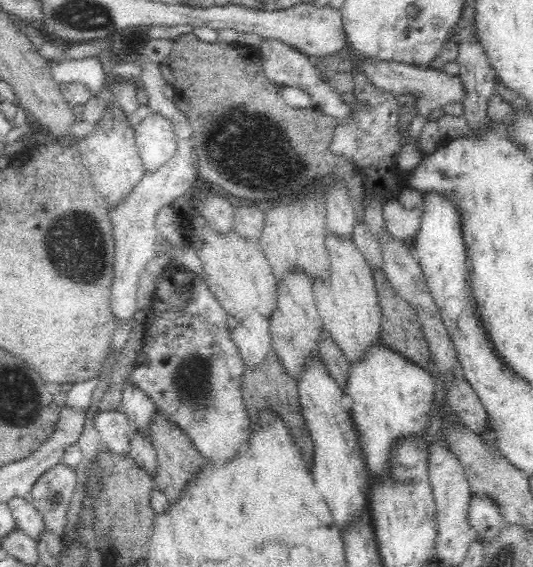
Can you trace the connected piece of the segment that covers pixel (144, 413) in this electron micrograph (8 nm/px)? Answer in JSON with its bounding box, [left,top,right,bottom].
[122,382,155,430]

